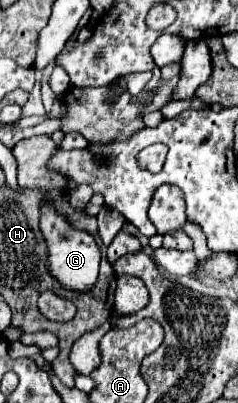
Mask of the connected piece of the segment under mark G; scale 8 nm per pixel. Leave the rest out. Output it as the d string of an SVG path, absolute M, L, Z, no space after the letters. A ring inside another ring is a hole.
M42 201L40 213L40 231L48 245L48 273L68 291L88 293L94 289L100 271L100 249L94 237L82 229L76 229L64 215L56 213L54 205L48 201Z

